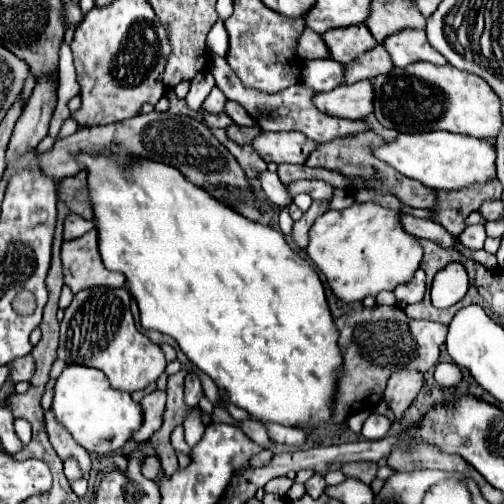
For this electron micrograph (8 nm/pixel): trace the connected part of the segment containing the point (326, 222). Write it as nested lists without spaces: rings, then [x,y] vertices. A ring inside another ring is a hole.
[[[354,202],[350,208],[340,212],[338,210],[324,212],[310,228],[310,242],[308,242],[306,254],[318,266],[318,270],[326,276],[334,296],[346,304],[362,302],[366,296],[376,296],[382,290],[394,290],[398,284],[408,282],[418,270],[422,260],[422,248],[414,236],[402,230],[400,214],[396,210],[382,208],[374,202],[364,202],[364,204]]]

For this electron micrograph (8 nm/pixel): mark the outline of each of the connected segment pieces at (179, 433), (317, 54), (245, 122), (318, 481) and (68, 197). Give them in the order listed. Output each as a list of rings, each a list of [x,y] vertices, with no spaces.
[[[182,426],[174,428],[174,432],[172,432],[172,446],[174,446],[174,450],[190,456],[190,448],[188,448],[188,444],[184,440],[184,428]]]
[[[306,28],[296,44],[296,54],[304,60],[312,60],[312,58],[328,58],[328,48],[322,42],[320,34],[312,32],[310,28]]]
[[[228,102],[226,104],[226,114],[238,124],[238,126],[256,126],[256,122],[252,120],[252,116],[248,116],[248,112],[236,104],[236,102]]]
[[[314,474],[308,482],[306,482],[306,492],[312,496],[312,498],[318,498],[324,494],[324,488],[326,488],[326,482],[320,474]]]
[[[78,172],[76,176],[64,178],[56,186],[56,196],[68,206],[70,212],[92,220],[92,204],[86,192],[86,172]]]

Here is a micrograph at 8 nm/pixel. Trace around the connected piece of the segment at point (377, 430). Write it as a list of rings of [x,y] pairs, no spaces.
[[[370,414],[366,418],[366,426],[364,426],[362,436],[364,438],[384,438],[386,432],[388,432],[388,428],[390,428],[390,420],[386,416]]]

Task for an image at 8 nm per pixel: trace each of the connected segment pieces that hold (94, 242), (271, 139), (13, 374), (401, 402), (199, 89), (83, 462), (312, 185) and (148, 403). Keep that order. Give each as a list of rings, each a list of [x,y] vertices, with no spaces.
[[[96,230],[88,234],[64,242],[62,244],[62,274],[64,284],[76,294],[84,288],[94,286],[124,286],[124,276],[120,272],[110,272],[104,268],[100,254],[98,254],[98,238]]]
[[[260,132],[254,138],[252,148],[264,162],[304,164],[308,154],[316,148],[316,142],[300,132]]]
[[[32,354],[16,358],[8,366],[10,366],[10,378],[12,378],[14,384],[20,382],[20,380],[30,380],[32,374],[34,374],[34,358],[32,358]]]
[[[400,370],[390,376],[388,386],[384,390],[384,402],[390,406],[396,420],[404,416],[406,408],[414,402],[420,388],[422,388],[422,372]]]
[[[200,72],[200,74],[192,80],[192,88],[190,88],[188,96],[186,96],[188,108],[194,110],[194,112],[198,112],[200,106],[202,106],[202,102],[206,100],[206,96],[208,96],[208,92],[210,92],[212,88],[214,88],[214,76],[212,76],[210,72]]]
[[[46,412],[46,432],[48,432],[48,438],[50,438],[56,454],[60,456],[60,460],[76,458],[82,472],[90,470],[90,464],[92,464],[90,454],[72,440],[72,436],[54,420],[52,412]]]
[[[298,180],[298,182],[288,184],[288,190],[292,196],[304,192],[304,194],[312,196],[312,200],[324,200],[324,202],[330,202],[336,192],[336,188],[332,188],[332,184],[328,184],[324,180]]]
[[[156,390],[148,396],[142,398],[142,426],[140,430],[134,432],[132,440],[138,444],[144,444],[154,432],[160,430],[162,426],[162,414],[164,414],[164,406],[166,406],[166,392]]]

